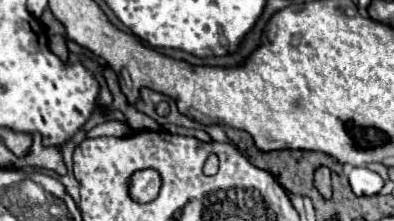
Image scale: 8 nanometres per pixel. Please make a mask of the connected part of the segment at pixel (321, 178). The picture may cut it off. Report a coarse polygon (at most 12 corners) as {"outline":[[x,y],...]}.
{"outline":[[325,166],[315,170],[315,188],[331,192],[331,174]]}

